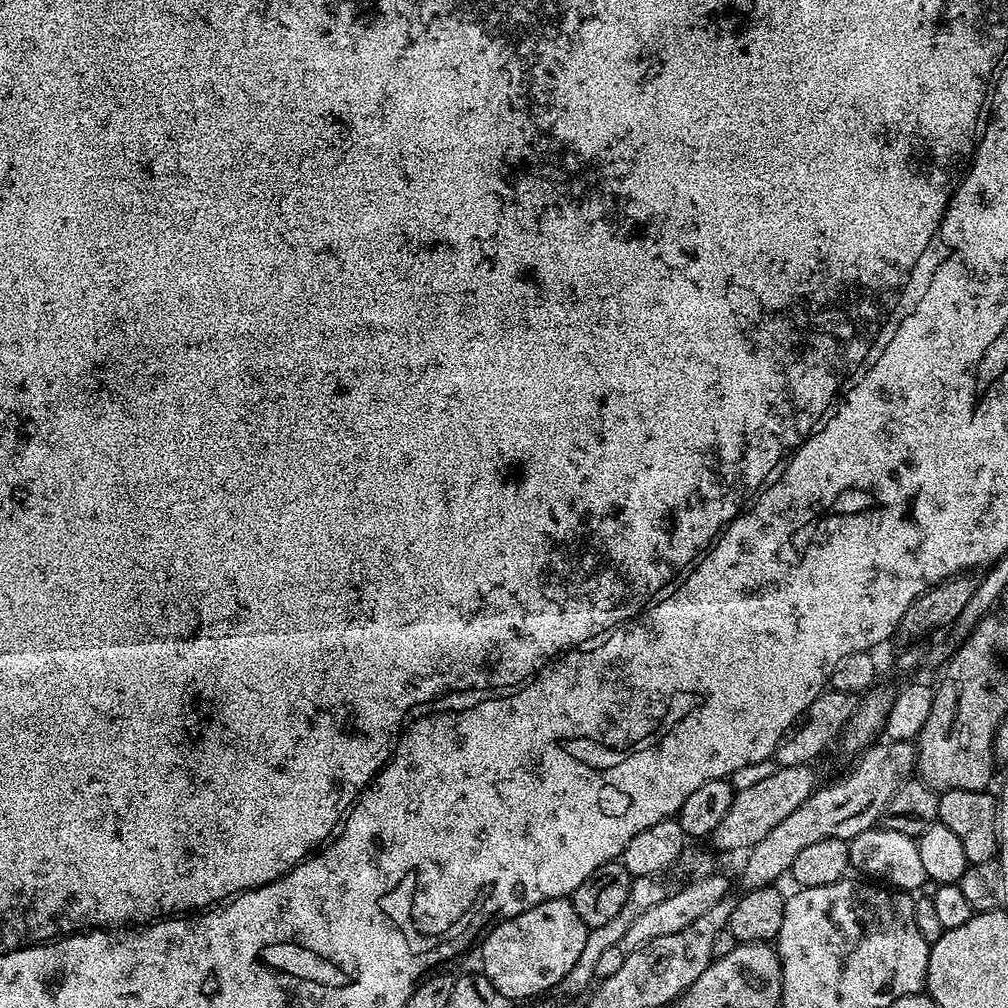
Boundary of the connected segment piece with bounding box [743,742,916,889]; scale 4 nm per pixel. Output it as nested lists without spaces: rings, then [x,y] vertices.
[[[904,742],[899,746],[888,746],[892,748],[876,747],[869,746],[863,749],[859,753],[860,761],[837,784],[832,784],[829,788],[817,787],[816,791],[812,793],[812,797],[806,802],[802,802],[802,806],[798,806],[798,810],[794,810],[794,814],[782,818],[782,822],[778,822],[778,826],[774,826],[774,830],[770,830],[770,834],[766,834],[766,838],[762,838],[762,842],[758,842],[751,848],[747,853],[748,861],[744,864],[743,887],[745,889],[766,888],[775,885],[776,879],[783,872],[785,875],[791,869],[794,858],[798,858],[799,852],[814,842],[822,842],[822,838],[850,841],[867,828],[877,827],[890,798],[894,798],[897,790],[916,772],[916,745],[912,742]]]

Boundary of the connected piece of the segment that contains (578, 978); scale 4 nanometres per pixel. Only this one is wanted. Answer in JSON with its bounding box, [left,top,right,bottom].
[558,848,717,997]

